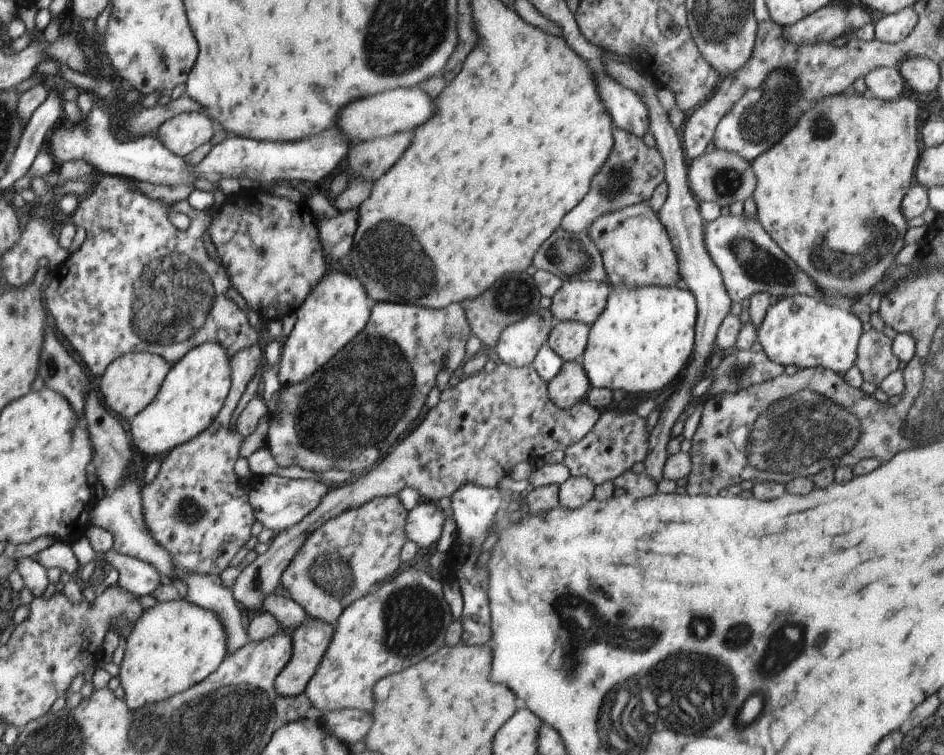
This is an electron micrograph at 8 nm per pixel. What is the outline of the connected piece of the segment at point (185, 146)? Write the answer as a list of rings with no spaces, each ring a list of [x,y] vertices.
[[[191,112],[167,120],[155,134],[166,148],[185,157],[210,141],[217,128],[206,114]]]

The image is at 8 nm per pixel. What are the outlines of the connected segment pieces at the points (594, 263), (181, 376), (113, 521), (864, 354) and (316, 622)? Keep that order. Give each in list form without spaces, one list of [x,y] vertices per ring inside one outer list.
[[[561,226],[558,227],[547,239],[542,248],[534,256],[534,266],[537,269],[550,271],[563,280],[585,280],[598,281],[606,280],[607,272],[605,271],[603,260],[598,248],[589,240],[586,231],[581,233],[571,233],[565,231]]]
[[[210,341],[194,347],[184,358],[174,364],[162,396],[149,404],[146,412],[141,412],[131,420],[133,446],[142,450],[148,458],[164,456],[179,444],[184,444],[200,435],[214,422],[225,400],[232,390],[232,365],[224,347]]]
[[[128,473],[123,478],[124,482],[114,489],[112,494],[102,495],[93,515],[90,516],[90,524],[104,527],[113,536],[113,549],[123,555],[128,555],[148,564],[151,564],[159,574],[172,576],[175,573],[170,555],[161,545],[152,538],[147,531],[143,517],[141,488],[134,473]]]
[[[876,329],[863,331],[855,365],[864,381],[878,386],[900,366],[899,358],[893,353],[893,340]]]
[[[308,615],[306,620],[290,631],[292,654],[288,664],[275,678],[275,689],[278,695],[293,697],[305,690],[308,681],[314,676],[324,653],[330,646],[334,636],[335,627],[323,620]]]

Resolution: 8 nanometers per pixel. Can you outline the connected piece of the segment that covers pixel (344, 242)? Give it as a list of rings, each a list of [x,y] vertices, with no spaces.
[[[359,208],[339,211],[337,216],[325,220],[316,220],[319,239],[324,254],[334,260],[344,258],[353,245],[353,238],[357,229]]]

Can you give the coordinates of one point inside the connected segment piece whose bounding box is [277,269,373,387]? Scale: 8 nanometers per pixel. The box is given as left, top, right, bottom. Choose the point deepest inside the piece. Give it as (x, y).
(338, 308)

